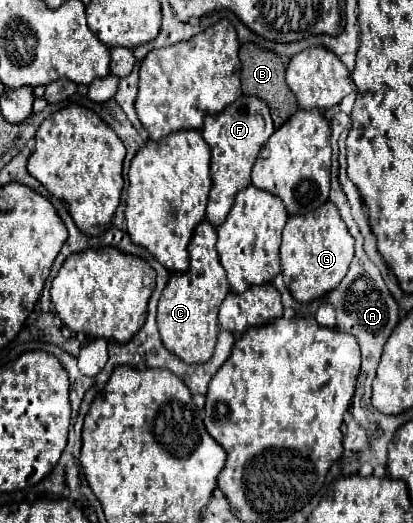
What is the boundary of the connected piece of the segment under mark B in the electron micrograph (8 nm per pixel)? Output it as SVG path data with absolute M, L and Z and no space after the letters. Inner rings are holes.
M246 43L246 45L240 47L240 63L242 63L240 79L242 79L244 95L256 95L262 101L266 101L268 107L270 107L270 115L272 115L274 127L278 129L292 113L298 111L298 103L296 103L290 87L284 81L284 69L286 69L284 63L280 61L280 57L274 51L260 49L254 43Z

